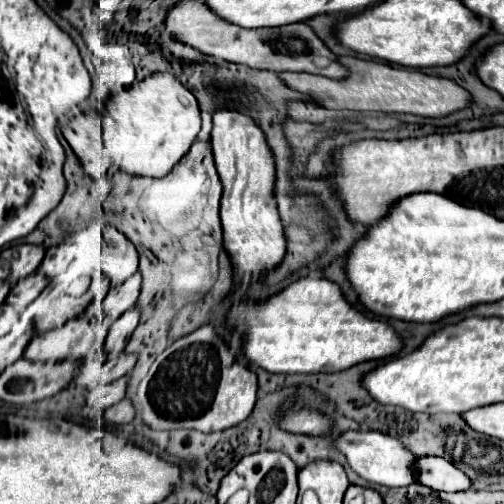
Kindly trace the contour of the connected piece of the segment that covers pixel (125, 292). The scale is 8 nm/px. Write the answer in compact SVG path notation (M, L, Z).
M136 272L122 286L118 286L118 292L112 292L110 296L106 296L106 300L102 304L102 312L108 322L118 320L118 316L122 316L122 312L130 310L136 304L138 294L140 294L140 282L142 282L142 278Z

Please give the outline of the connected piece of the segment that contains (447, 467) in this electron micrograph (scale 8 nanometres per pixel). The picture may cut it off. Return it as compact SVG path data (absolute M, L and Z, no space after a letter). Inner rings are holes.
M438 456L418 458L418 482L430 486L432 490L458 492L470 488L470 478L462 474L452 462Z

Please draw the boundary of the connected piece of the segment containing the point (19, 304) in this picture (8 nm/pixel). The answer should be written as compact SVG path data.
M30 274L24 280L18 280L18 284L12 286L10 296L6 296L6 304L18 308L22 312L46 286L46 278L40 274Z

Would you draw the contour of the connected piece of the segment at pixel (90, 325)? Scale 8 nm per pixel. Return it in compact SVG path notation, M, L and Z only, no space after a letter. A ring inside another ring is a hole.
M74 318L60 328L34 336L24 350L24 358L30 362L82 360L88 354L88 348L94 344L94 340L94 320Z

